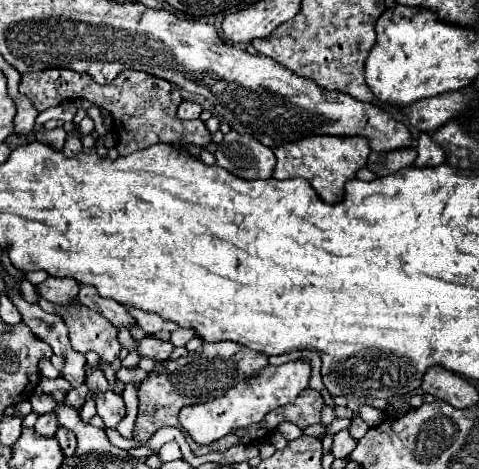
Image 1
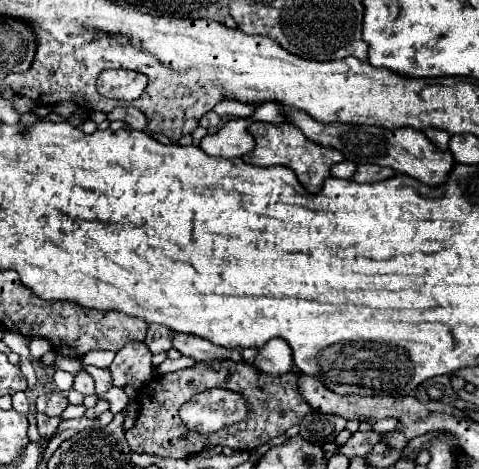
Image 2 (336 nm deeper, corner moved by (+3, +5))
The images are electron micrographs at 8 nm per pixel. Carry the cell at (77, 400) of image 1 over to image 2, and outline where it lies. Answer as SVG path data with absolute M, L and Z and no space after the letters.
M37 412L35 418L37 418L37 428L39 428L41 436L51 436L57 430L59 422L61 422L61 418L49 418L49 416L41 414L41 412Z

